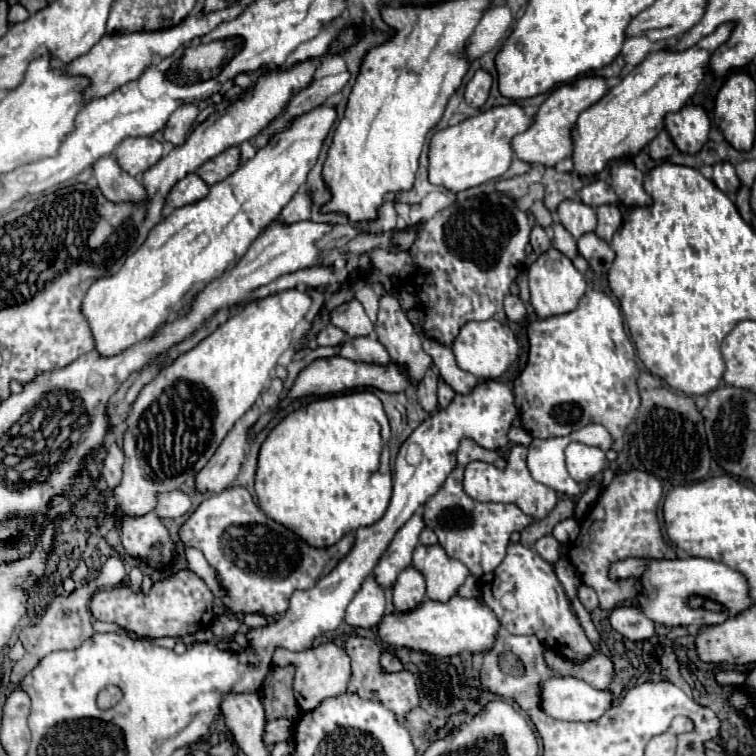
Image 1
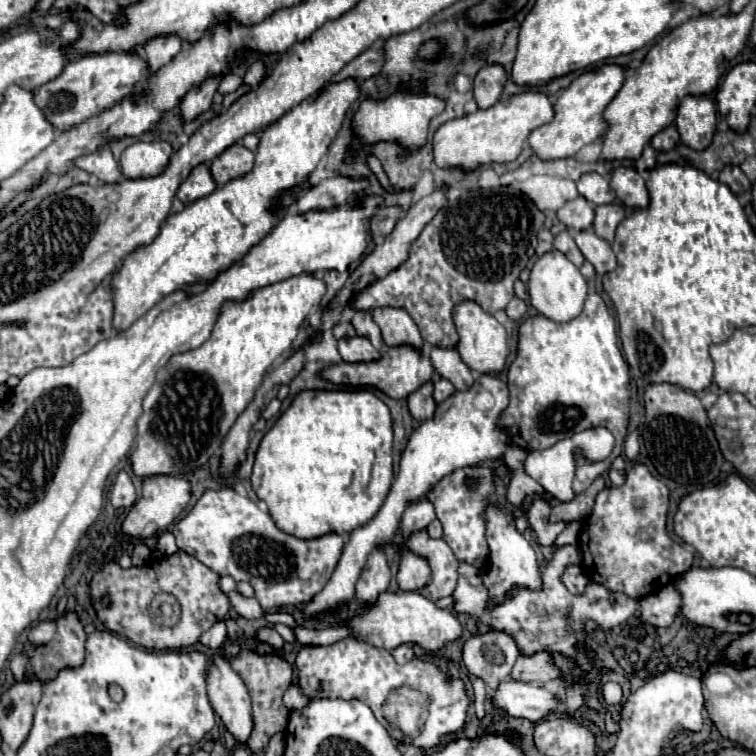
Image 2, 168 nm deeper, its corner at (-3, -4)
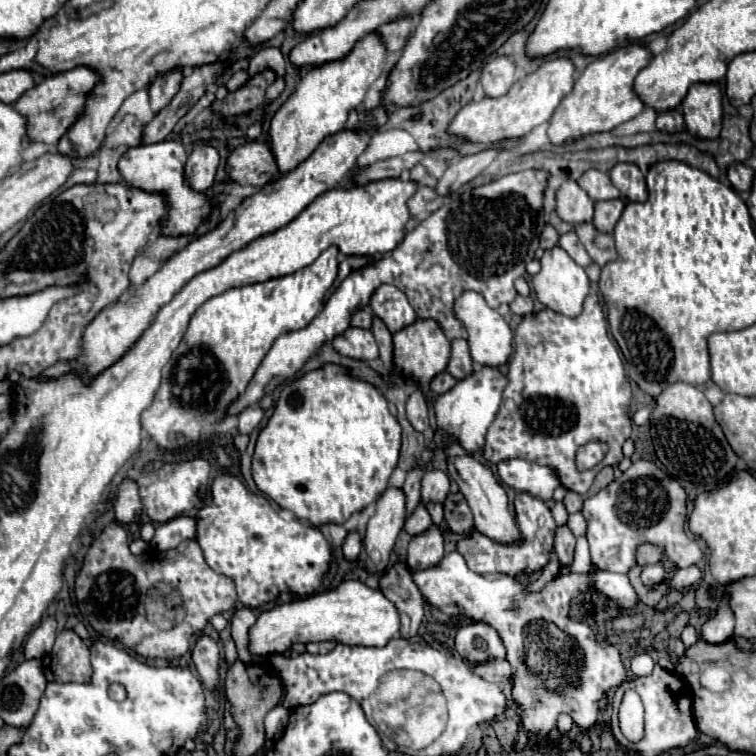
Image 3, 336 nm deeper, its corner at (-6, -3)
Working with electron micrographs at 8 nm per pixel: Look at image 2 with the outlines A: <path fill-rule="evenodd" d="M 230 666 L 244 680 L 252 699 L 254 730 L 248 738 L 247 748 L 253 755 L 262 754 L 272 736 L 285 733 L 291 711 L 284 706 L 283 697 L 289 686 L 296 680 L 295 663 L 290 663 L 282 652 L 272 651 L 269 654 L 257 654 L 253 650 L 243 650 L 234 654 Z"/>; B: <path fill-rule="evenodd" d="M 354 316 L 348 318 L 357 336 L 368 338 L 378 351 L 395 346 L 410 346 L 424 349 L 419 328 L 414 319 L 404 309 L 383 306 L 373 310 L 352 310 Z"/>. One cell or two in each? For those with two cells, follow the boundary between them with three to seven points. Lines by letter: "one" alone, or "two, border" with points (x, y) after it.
A: one
B: two, border (371, 310), (373, 322), (380, 330), (384, 347)

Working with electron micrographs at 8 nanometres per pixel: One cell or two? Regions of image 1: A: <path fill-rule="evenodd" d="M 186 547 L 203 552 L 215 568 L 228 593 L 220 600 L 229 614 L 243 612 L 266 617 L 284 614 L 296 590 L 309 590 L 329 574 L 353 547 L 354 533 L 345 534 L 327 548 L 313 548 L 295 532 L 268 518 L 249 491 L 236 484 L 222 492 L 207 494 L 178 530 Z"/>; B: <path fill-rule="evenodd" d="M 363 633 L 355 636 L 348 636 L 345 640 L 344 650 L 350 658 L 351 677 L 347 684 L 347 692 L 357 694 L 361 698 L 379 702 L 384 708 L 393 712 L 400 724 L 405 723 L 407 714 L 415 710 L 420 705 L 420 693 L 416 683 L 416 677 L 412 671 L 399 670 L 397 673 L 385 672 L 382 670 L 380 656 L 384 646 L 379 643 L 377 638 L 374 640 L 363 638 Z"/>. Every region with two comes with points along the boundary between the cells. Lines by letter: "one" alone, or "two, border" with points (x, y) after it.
A: one
B: one

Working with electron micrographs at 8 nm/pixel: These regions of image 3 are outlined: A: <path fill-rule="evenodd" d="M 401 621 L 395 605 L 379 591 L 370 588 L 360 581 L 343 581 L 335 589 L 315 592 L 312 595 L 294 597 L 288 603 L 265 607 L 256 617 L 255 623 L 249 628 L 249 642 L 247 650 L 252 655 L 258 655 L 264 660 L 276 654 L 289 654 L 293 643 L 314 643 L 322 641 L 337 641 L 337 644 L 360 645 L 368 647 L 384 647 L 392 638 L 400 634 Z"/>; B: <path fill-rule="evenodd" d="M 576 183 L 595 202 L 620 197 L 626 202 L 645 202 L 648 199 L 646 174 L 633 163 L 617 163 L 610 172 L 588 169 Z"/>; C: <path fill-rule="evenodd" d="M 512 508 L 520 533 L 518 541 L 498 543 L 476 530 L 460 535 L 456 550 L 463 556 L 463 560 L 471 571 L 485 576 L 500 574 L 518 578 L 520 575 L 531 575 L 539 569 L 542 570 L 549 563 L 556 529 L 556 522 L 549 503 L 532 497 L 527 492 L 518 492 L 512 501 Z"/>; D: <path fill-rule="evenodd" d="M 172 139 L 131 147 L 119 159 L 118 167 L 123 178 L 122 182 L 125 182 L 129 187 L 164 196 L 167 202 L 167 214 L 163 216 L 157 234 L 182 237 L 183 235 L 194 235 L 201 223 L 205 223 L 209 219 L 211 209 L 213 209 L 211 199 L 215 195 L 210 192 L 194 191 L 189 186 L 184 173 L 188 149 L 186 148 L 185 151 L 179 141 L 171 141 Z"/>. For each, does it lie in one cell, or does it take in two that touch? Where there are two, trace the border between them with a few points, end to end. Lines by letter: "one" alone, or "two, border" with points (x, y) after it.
A: one
B: two, border (608, 172), (607, 174), (612, 184), (621, 196)
C: one
D: one

